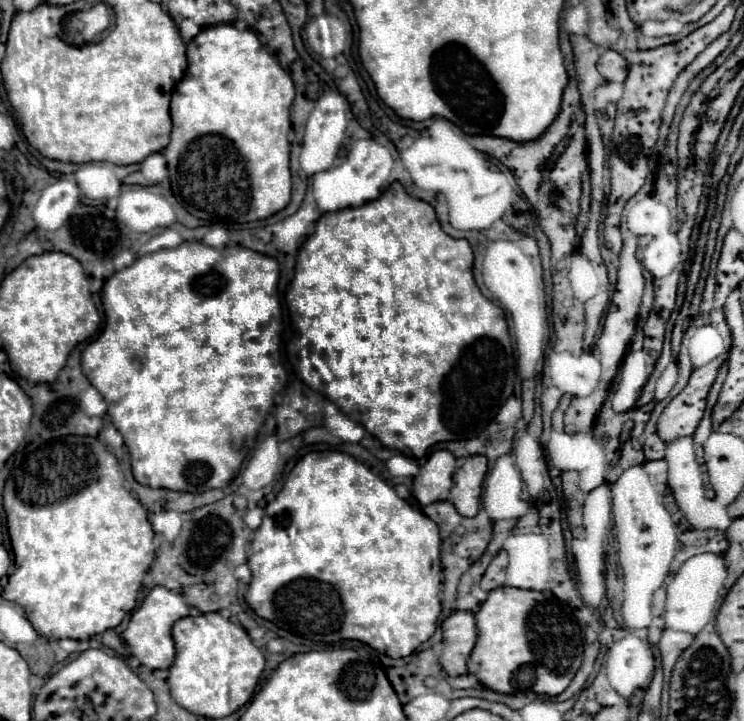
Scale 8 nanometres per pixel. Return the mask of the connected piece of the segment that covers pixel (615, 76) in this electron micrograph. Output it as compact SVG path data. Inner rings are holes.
M607 49L597 63L597 71L601 71L607 81L623 83L627 79L627 59L621 53Z

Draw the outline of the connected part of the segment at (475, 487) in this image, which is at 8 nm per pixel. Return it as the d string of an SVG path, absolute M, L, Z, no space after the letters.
M483 455L467 457L463 465L455 471L451 487L451 503L461 515L465 517L477 515L481 483L485 473L487 473L487 459Z

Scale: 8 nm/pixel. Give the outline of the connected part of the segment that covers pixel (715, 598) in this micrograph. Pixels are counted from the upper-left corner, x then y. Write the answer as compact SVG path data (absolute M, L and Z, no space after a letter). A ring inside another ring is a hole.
M695 555L689 561L685 561L679 573L667 585L665 625L675 631L697 635L709 621L715 619L715 613L721 605L721 589L725 577L727 577L725 563L717 555Z

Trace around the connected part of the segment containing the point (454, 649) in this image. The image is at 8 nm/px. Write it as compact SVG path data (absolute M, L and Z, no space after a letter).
M453 611L443 623L443 653L441 653L441 667L447 675L465 675L467 673L467 659L477 641L475 617L471 611Z

